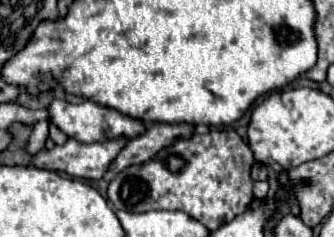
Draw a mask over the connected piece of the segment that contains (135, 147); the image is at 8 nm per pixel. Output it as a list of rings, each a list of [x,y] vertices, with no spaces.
[[[152,123],[148,125],[146,133],[140,137],[134,137],[126,143],[126,147],[118,153],[118,157],[112,161],[110,171],[120,173],[130,165],[140,165],[148,159],[152,159],[162,147],[174,143],[176,137],[190,137],[192,125],[168,125],[168,123]]]

